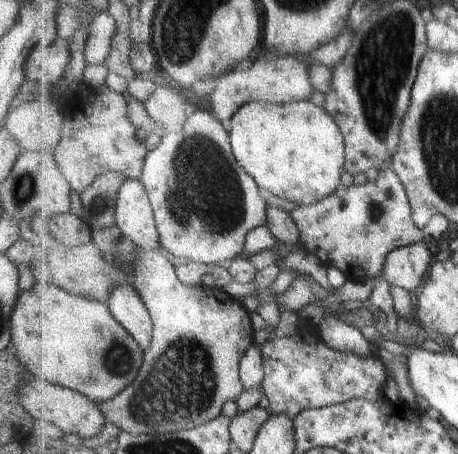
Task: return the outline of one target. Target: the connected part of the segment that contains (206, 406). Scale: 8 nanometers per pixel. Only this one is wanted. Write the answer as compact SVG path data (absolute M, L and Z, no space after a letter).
M117 224L107 229L92 229L91 235L101 252L133 262L132 284L148 307L154 323L153 339L146 350L140 378L112 400L98 404L108 422L133 435L155 435L195 429L222 415L223 406L228 401L237 401L247 390L241 379L240 365L247 350L256 342L250 312L224 289L180 282L175 266L164 254L133 246L123 238Z

